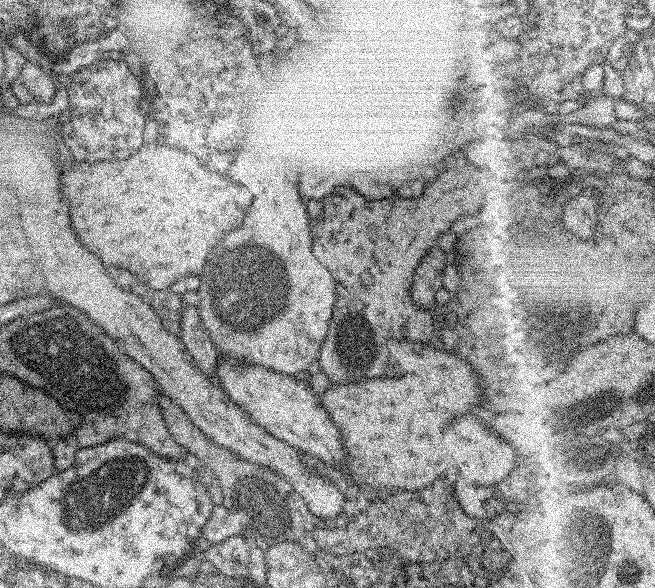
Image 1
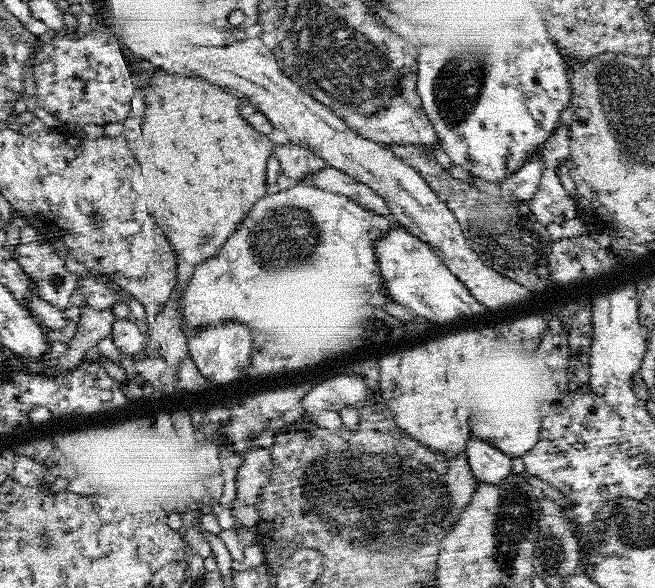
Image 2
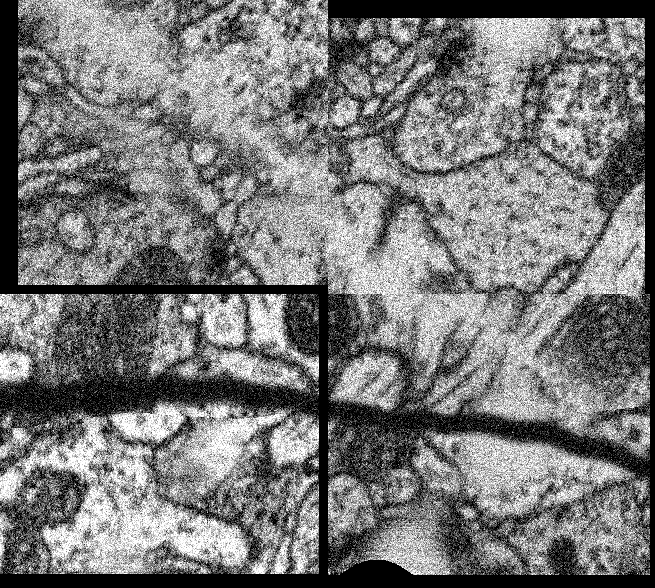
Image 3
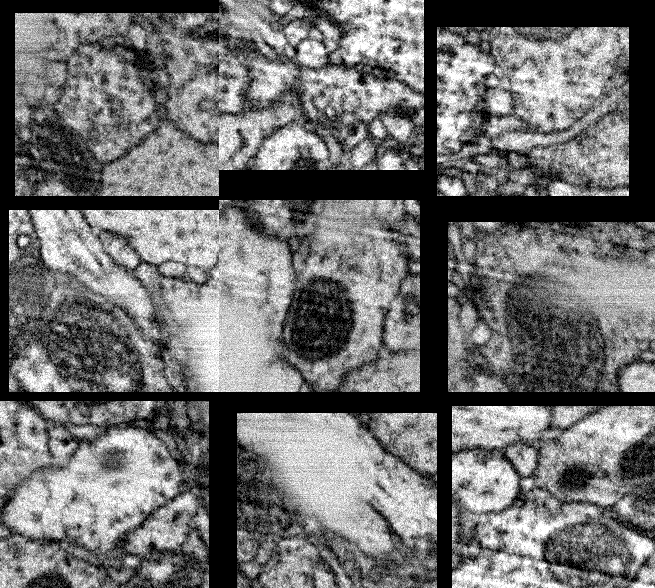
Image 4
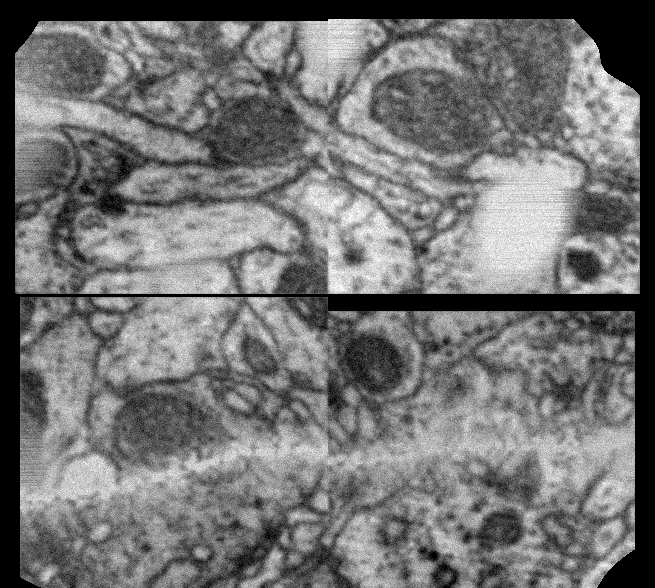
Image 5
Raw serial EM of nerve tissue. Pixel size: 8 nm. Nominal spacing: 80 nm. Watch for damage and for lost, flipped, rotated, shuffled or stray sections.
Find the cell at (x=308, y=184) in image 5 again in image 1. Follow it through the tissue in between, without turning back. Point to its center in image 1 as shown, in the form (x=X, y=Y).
(x=267, y=297)

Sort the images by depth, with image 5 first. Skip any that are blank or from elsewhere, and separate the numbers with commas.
5, 4, 3, 2, 1

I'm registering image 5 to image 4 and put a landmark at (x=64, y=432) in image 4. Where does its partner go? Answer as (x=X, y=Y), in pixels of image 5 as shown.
(x=380, y=40)

